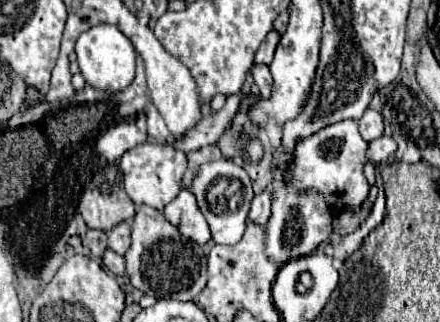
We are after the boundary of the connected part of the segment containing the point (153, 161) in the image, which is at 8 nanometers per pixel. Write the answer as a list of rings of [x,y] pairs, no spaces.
[[[142,143],[126,151],[120,159],[120,169],[124,175],[124,187],[128,197],[136,205],[150,205],[154,209],[164,209],[182,189],[182,177],[186,171],[186,155],[166,143]]]

